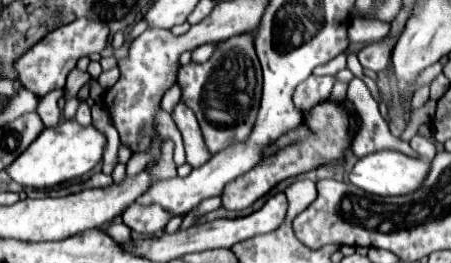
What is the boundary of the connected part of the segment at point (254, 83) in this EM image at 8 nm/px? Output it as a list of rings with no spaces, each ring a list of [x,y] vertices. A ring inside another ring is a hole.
[[[251,32],[219,42],[215,54],[203,64],[189,62],[187,66],[181,66],[177,72],[177,82],[183,90],[181,100],[193,108],[199,120],[205,146],[211,156],[247,140],[255,126],[263,86],[261,66],[253,48]]]

